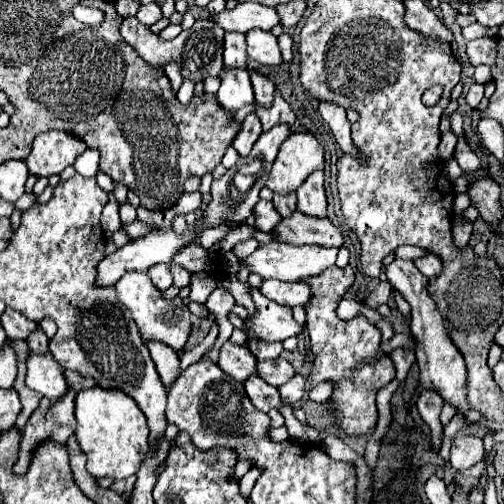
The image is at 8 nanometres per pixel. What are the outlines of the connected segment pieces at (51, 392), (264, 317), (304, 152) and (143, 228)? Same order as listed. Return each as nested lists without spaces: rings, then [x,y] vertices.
[[[31,353],[29,355],[25,385],[51,401],[61,401],[69,391],[63,371],[61,371],[59,363],[55,363],[51,353],[47,353],[47,355]]]
[[[251,287],[251,297],[255,301],[255,313],[245,319],[243,331],[253,335],[259,341],[285,341],[287,337],[293,337],[301,333],[301,325],[295,323],[293,313],[289,307],[279,305],[275,301],[267,301],[263,293],[259,293],[257,287]]]
[[[293,133],[271,167],[267,187],[273,193],[289,195],[309,173],[325,167],[325,149],[311,133]]]
[[[135,221],[135,223],[131,223],[131,225],[123,225],[122,229],[129,233],[129,237],[133,237],[133,239],[143,237],[143,235],[149,233],[149,227],[147,227],[145,223],[141,223],[141,221]]]

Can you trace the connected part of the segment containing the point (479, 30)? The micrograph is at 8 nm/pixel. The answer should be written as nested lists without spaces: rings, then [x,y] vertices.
[[[473,23],[462,29],[462,34],[465,40],[471,41],[479,37],[495,37],[499,27],[487,28],[479,23]]]

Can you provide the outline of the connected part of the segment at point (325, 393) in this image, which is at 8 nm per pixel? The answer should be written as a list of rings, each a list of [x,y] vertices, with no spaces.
[[[321,383],[321,385],[313,387],[313,389],[308,392],[309,399],[315,401],[315,403],[323,403],[323,401],[327,401],[329,395],[331,395],[331,385],[329,385],[329,383]]]

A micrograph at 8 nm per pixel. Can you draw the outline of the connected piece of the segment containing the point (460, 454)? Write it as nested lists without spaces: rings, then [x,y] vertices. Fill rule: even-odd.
[[[457,435],[453,439],[449,461],[451,461],[451,465],[455,469],[459,469],[459,471],[471,469],[483,457],[485,457],[485,449],[483,449],[483,439],[481,437],[475,437],[475,435]]]

